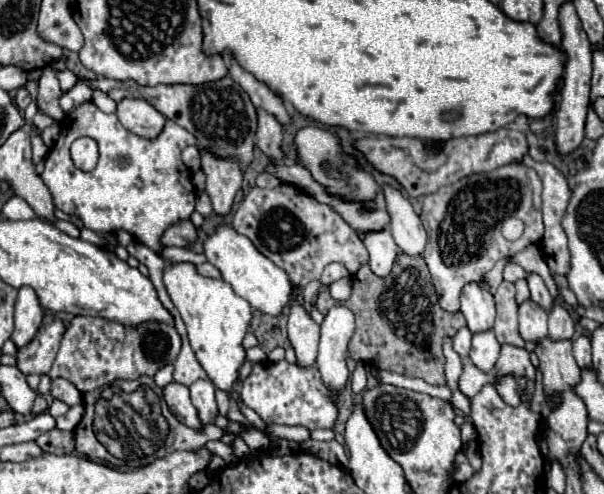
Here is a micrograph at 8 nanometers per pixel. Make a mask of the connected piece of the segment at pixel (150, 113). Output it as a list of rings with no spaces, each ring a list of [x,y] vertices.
[[[146,100],[118,102],[116,116],[126,130],[134,132],[136,136],[148,138],[148,140],[156,138],[166,124],[166,118],[154,106],[150,106]]]

